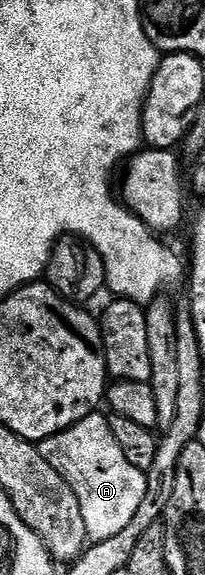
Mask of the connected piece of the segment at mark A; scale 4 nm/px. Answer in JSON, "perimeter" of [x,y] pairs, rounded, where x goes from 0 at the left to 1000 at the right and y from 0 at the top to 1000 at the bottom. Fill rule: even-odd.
{"perimeter":[[[488,715],[449,717],[366,741],[239,758],[190,772],[210,797],[229,797],[239,809],[337,840],[346,852],[366,852],[424,929],[454,943],[561,936],[561,929],[639,915],[639,901],[678,894],[678,880],[698,880],[722,864],[737,837],[712,823],[620,803],[620,790],[600,790],[580,769],[561,769],[537,725],[493,722]]]}

